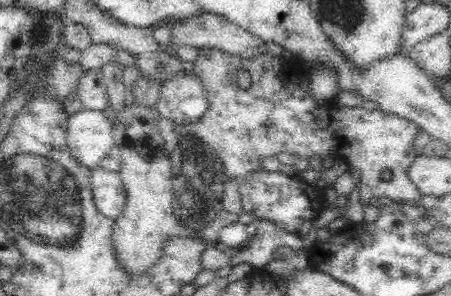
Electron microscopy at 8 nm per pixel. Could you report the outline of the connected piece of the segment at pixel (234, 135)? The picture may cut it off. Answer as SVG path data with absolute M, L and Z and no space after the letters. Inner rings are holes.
M202 48L198 49L197 59L189 68L200 78L209 99L209 110L206 111L197 122L184 125L174 123L172 120L162 117L161 113L159 113L155 107L147 107L142 103L137 103L135 100L126 103L126 105L122 107L122 111L115 112L114 114L113 138L116 147L119 149L120 157L122 158L122 165L119 167L118 174L120 174L124 192L126 192L126 203L124 203L122 213L112 221L110 244L112 244L112 248L114 248L114 261L118 262L118 266L120 266L124 272L128 272L130 276L141 276L148 273L149 269L157 263L159 257L162 255L165 243L174 236L188 235L188 237L194 238L195 240L204 241L216 246L219 243L219 231L225 225L238 222L238 216L245 212L241 198L241 185L245 183L245 177L248 176L250 172L261 170L261 162L264 161L265 158L277 157L279 153L286 153L293 157L298 155L307 160L316 157L323 161L327 157L334 157L335 161L343 161L347 165L348 170L352 168L358 170L359 175L356 186L359 192L359 202L362 206L370 205L374 198L383 202L418 202L421 193L409 180L408 168L418 155L414 141L417 132L420 132L421 129L410 120L394 115L394 113L384 113L380 109L367 111L360 106L346 107L346 105L340 104L336 99L332 99L326 104L318 104L318 101L314 99L314 93L312 93L310 89L310 66L305 64L304 60L296 55L281 55L276 57L264 51L258 55L254 55L254 57L240 57L226 51L223 52L221 49ZM238 67L242 67L242 69L245 69L250 74L251 85L248 89L241 89L238 86L236 79L236 69L238 69ZM385 171L390 172L390 180L384 180L380 176Z

